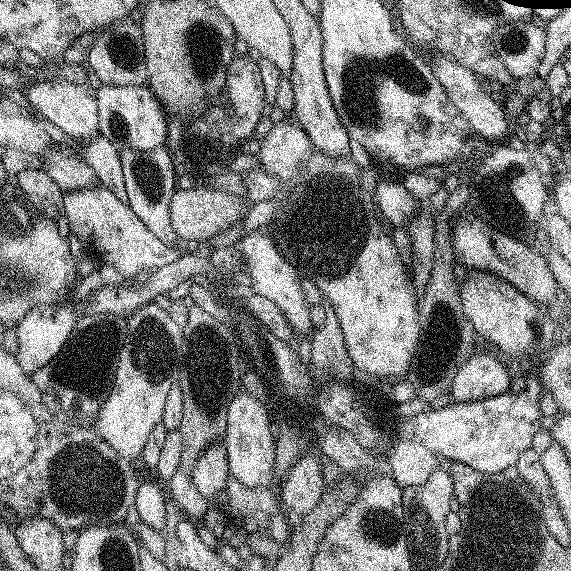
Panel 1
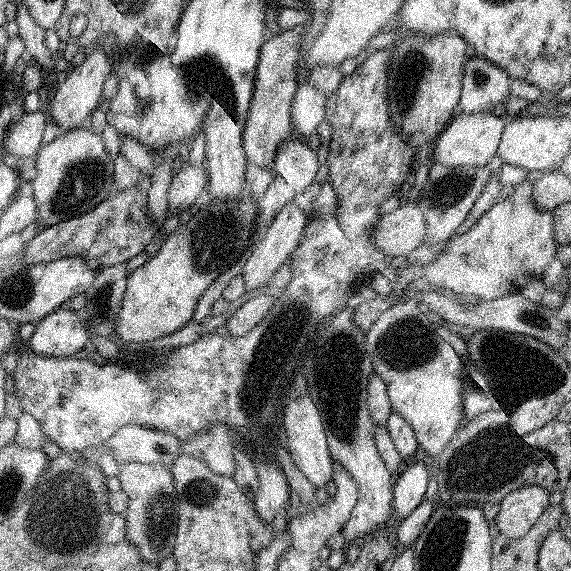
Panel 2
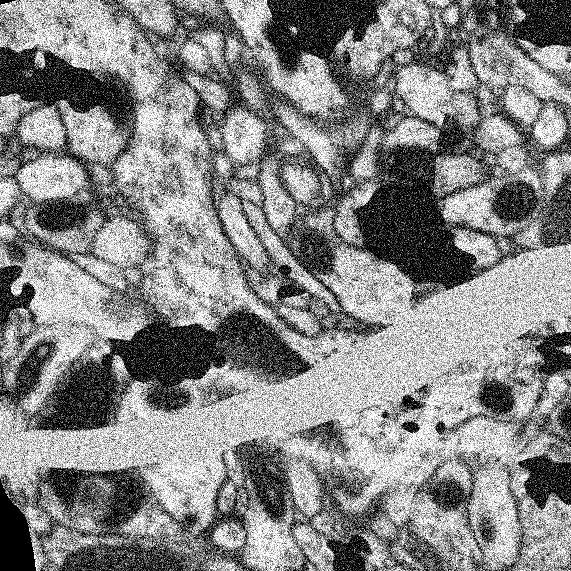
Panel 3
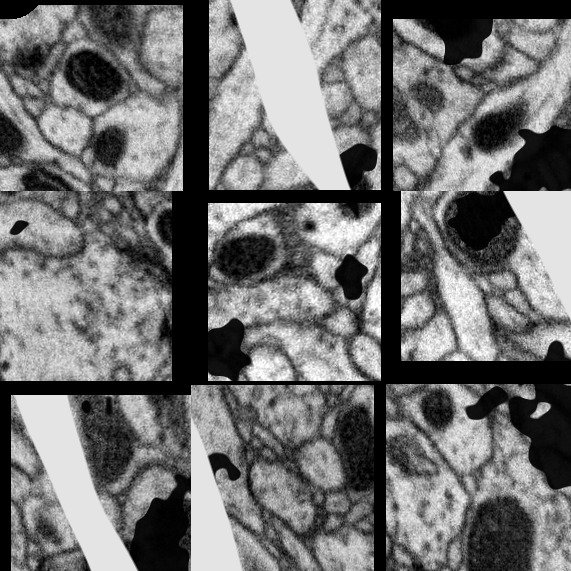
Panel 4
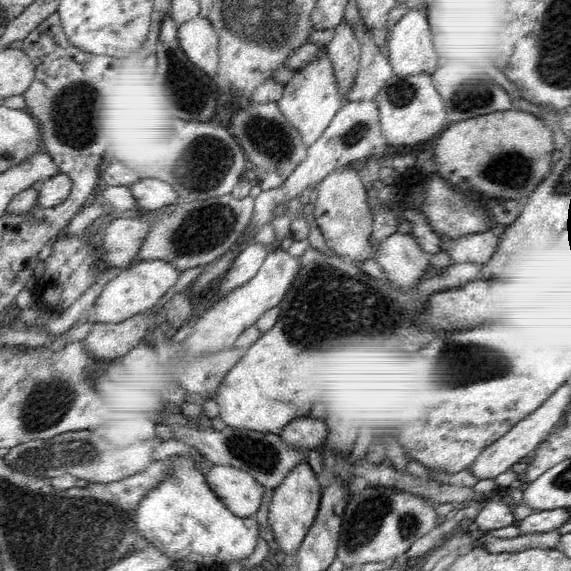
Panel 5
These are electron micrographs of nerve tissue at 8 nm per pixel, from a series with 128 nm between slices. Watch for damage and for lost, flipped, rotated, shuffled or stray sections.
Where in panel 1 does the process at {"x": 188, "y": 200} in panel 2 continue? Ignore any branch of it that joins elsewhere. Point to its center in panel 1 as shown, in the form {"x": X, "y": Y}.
{"x": 397, "y": 202}

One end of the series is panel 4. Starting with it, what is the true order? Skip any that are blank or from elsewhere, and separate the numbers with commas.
4, 5, 1, 2, 3

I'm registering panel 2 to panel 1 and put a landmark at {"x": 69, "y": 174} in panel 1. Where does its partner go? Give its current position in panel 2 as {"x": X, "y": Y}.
{"x": 529, "y": 205}

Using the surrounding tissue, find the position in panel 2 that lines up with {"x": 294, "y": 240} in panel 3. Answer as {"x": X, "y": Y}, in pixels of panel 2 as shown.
{"x": 225, "y": 241}

